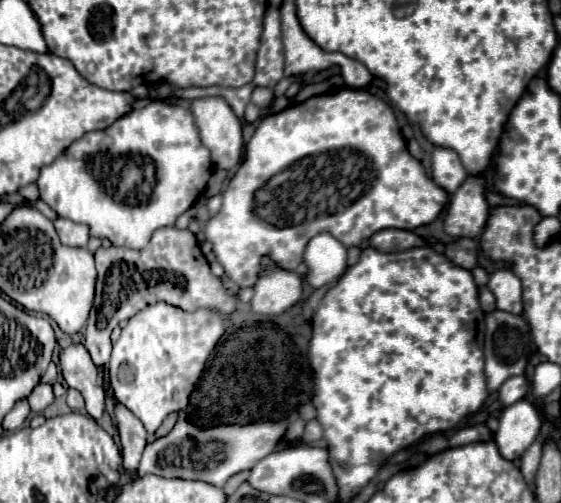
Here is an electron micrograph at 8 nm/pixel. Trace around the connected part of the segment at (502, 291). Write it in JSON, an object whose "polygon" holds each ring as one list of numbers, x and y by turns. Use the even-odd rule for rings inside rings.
{"polygon":[[498,269,488,281,488,289,496,297,496,309,522,315,522,285,510,269]]}

